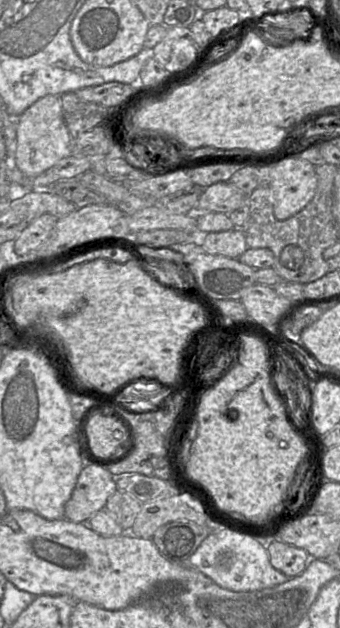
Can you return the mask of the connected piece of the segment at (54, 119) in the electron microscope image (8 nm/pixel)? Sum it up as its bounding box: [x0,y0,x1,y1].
[16,95,71,177]

